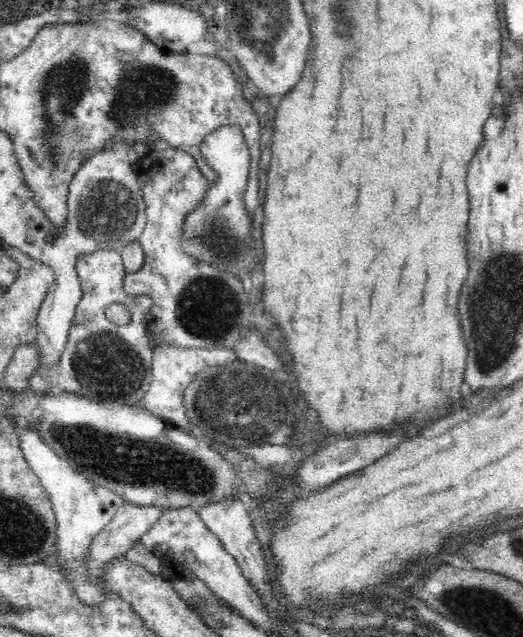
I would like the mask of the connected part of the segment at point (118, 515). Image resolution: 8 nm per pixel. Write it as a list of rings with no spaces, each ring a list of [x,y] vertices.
[[[124,502],[116,510],[112,521],[91,546],[89,569],[95,585],[100,586],[100,573],[104,565],[114,558],[124,557],[124,553],[158,521],[163,510],[156,504],[137,507],[130,502]]]

